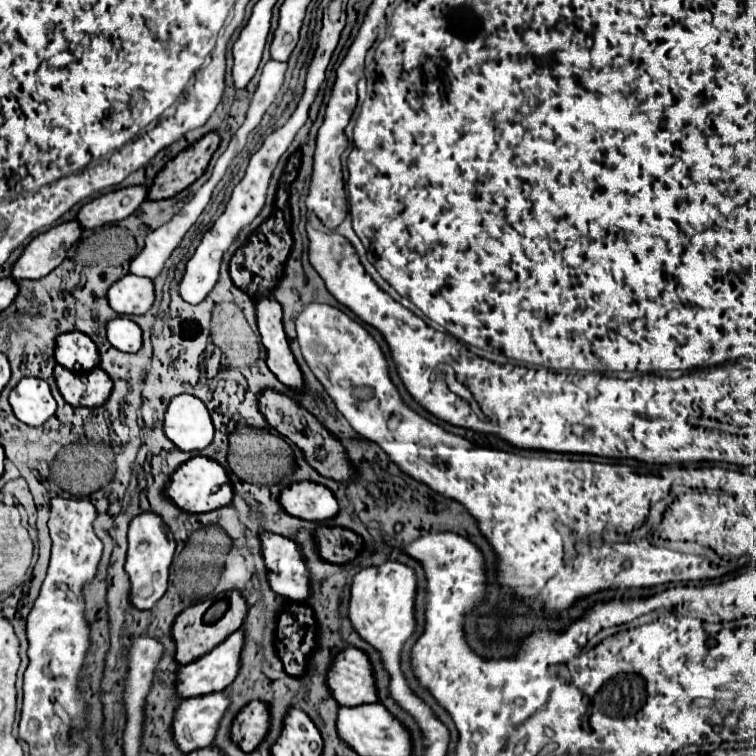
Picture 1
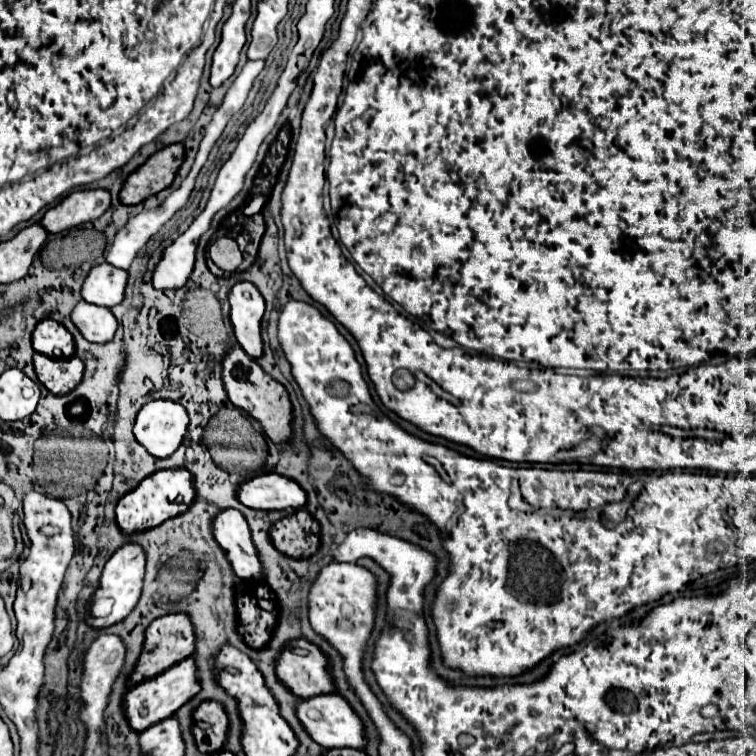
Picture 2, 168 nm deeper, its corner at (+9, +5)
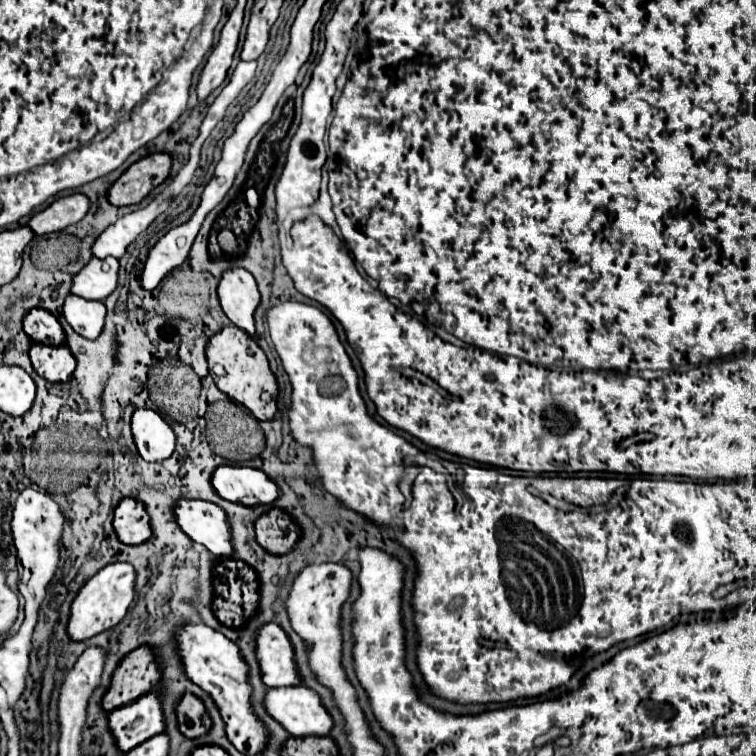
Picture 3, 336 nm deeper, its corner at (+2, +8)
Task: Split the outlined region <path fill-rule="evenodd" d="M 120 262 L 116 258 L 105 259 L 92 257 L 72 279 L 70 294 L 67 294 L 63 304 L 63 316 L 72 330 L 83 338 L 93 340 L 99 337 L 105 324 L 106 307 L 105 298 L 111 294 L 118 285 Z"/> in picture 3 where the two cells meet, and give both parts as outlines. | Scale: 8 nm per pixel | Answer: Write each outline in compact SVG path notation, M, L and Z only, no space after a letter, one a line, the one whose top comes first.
M92 257L72 279L70 294L87 300L105 301L118 285L120 262L116 258Z
M67 294L62 311L72 330L83 338L93 340L101 334L106 317L103 301Z

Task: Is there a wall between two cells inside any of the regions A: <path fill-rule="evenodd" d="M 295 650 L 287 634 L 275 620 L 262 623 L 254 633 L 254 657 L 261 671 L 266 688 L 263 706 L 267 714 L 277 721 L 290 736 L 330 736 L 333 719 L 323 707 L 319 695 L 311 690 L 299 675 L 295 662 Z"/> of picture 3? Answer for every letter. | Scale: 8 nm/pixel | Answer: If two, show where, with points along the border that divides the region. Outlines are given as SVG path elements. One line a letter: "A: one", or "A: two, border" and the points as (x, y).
A: two, border (305, 684), (286, 685), (268, 687)

